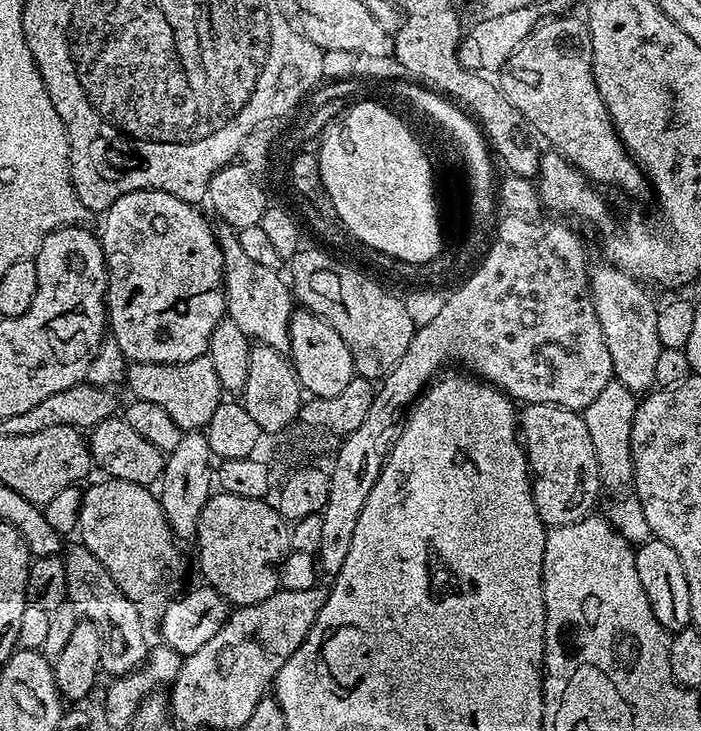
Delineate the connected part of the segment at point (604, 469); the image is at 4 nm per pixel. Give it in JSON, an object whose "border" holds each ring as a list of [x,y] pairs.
{"border":[[[614,378],[598,393],[598,398],[590,402],[590,406],[582,409],[586,430],[590,430],[590,438],[594,441],[594,454],[598,454],[600,478],[605,489],[620,488],[623,484],[633,483],[630,430],[637,403],[637,393],[622,386],[622,382]]]}

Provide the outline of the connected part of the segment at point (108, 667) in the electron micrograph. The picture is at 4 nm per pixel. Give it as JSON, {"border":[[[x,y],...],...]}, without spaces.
{"border":[[[73,542],[62,552],[64,569],[66,570],[66,586],[68,587],[68,600],[76,608],[77,617],[88,620],[98,626],[98,634],[102,638],[102,658],[100,667],[109,677],[125,676],[140,667],[148,657],[150,641],[144,633],[144,620],[140,617],[141,605],[130,602],[122,590],[110,578],[106,566],[90,554],[86,545]]]}

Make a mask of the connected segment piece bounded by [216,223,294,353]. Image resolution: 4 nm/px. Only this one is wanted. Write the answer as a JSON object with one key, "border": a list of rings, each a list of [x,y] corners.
{"border":[[[221,223],[216,228],[216,241],[224,251],[224,302],[226,316],[255,343],[265,344],[274,350],[287,353],[290,346],[288,323],[294,311],[294,297],[291,287],[279,275],[277,269],[253,262],[238,242],[238,231]]]}

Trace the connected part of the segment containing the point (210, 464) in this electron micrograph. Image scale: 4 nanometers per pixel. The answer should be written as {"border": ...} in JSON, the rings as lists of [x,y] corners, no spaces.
{"border":[[[200,430],[185,432],[182,442],[178,442],[173,452],[167,453],[164,472],[158,481],[160,505],[166,514],[168,525],[181,541],[195,541],[200,515],[213,495],[214,457],[208,445],[208,437]]]}

